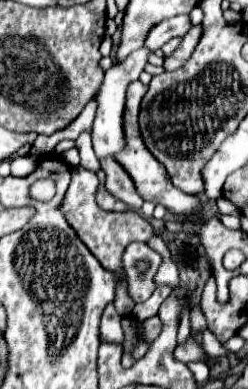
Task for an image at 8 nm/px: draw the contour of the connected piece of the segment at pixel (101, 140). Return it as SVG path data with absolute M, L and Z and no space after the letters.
M142 47L134 53L130 53L124 61L120 61L118 65L114 63L108 71L105 72L100 93L96 95L98 101L98 111L96 111L96 119L92 125L92 145L96 151L98 159L104 157L114 157L116 153L120 153L126 147L126 133L124 133L124 105L126 105L126 89L132 81L138 79L138 75L144 71L148 57L150 57L150 49Z

